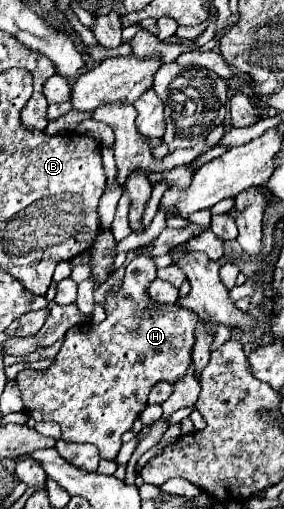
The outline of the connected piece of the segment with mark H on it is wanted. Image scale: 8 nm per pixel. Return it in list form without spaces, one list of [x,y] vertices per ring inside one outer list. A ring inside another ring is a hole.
[[[130,262],[130,266],[126,268],[126,276],[124,276],[124,284],[122,284],[122,290],[120,290],[120,294],[118,296],[110,296],[110,294],[106,294],[106,320],[102,322],[102,324],[78,324],[78,326],[72,326],[68,332],[66,332],[66,340],[64,340],[64,344],[62,344],[62,348],[60,348],[60,352],[58,352],[58,356],[56,356],[56,362],[50,366],[50,368],[46,368],[46,370],[24,370],[24,372],[20,372],[18,374],[18,378],[16,378],[16,382],[18,382],[18,386],[20,386],[20,392],[22,392],[22,400],[24,400],[24,406],[26,406],[26,410],[28,410],[28,416],[30,418],[34,418],[36,422],[40,422],[40,420],[52,420],[52,422],[58,422],[60,424],[60,428],[62,428],[62,440],[64,442],[78,442],[78,444],[84,444],[84,442],[88,442],[88,444],[94,444],[98,450],[100,450],[100,458],[116,458],[116,454],[118,454],[118,450],[120,450],[120,446],[122,446],[122,434],[126,432],[126,430],[130,430],[132,428],[132,424],[134,424],[134,420],[140,416],[140,412],[146,408],[146,400],[148,400],[148,392],[150,392],[150,388],[156,384],[156,382],[160,382],[160,380],[168,380],[168,382],[176,382],[176,380],[180,380],[184,374],[186,374],[186,370],[188,370],[188,366],[190,366],[190,350],[192,350],[192,346],[194,346],[194,326],[196,326],[196,314],[192,312],[192,310],[186,310],[186,308],[182,308],[180,304],[156,304],[150,296],[148,296],[148,292],[146,292],[146,288],[148,288],[148,284],[150,284],[150,280],[146,282],[146,274],[142,272],[142,266],[154,266],[154,262]]]

